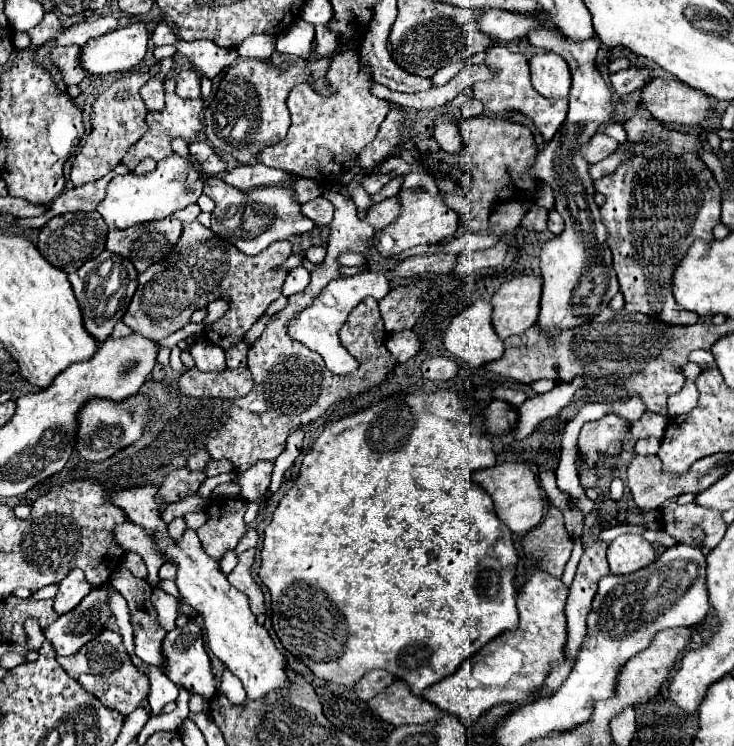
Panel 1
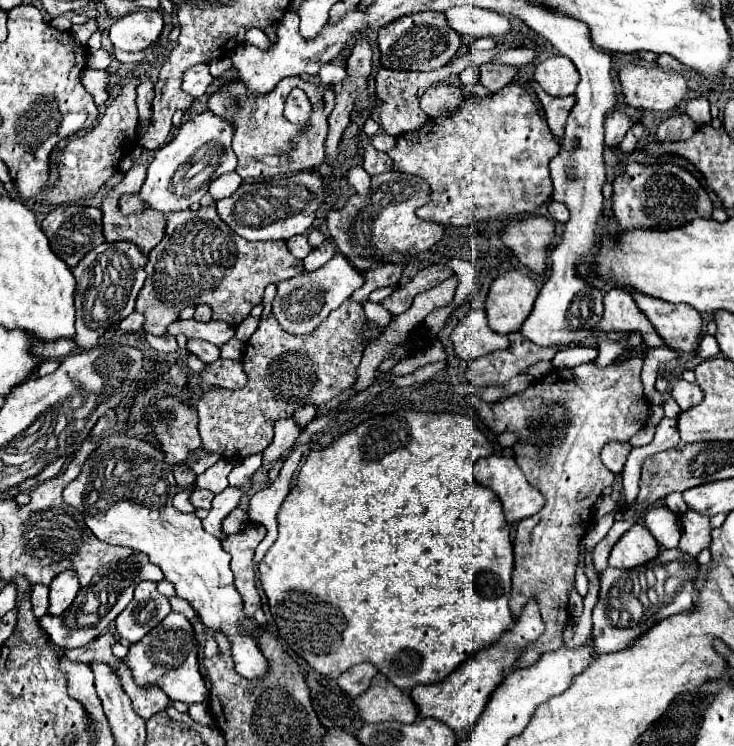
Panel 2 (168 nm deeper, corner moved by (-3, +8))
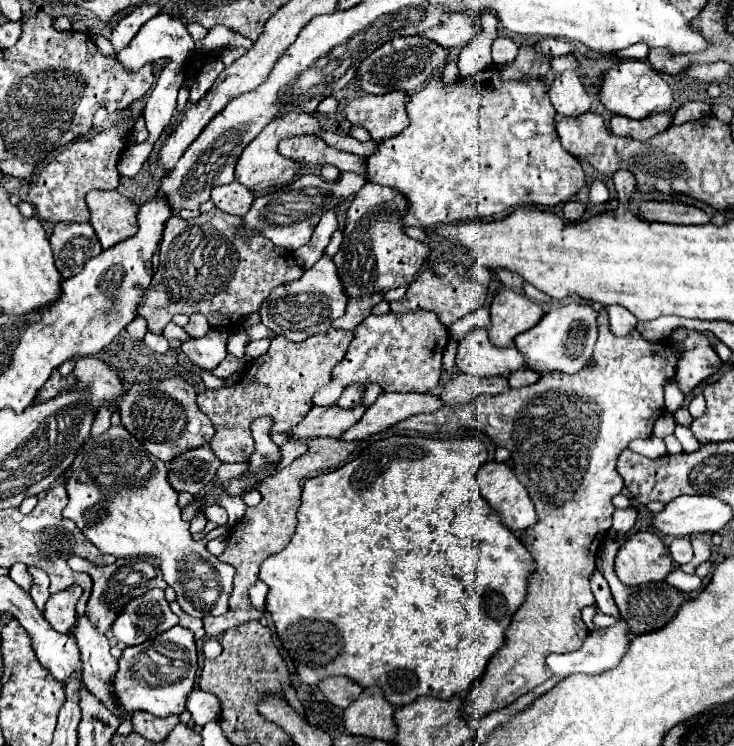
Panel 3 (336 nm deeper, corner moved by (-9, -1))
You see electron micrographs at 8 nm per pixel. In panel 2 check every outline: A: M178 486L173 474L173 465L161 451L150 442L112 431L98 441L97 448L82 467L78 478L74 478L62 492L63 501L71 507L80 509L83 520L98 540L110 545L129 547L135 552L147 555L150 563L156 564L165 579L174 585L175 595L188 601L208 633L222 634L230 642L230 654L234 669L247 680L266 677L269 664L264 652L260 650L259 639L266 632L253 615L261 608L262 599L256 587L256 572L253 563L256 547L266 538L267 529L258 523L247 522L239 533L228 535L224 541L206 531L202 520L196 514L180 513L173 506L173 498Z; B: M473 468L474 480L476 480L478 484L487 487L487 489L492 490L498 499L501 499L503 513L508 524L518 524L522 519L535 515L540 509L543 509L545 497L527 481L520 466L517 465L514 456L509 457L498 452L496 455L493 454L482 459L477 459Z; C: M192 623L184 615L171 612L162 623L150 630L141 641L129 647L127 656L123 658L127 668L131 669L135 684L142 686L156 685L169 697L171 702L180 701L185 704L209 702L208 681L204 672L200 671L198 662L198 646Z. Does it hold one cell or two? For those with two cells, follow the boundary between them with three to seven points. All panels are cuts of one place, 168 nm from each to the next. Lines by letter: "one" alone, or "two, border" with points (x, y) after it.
A: two, border (221, 541), (222, 547), (230, 556), (233, 584), (241, 596), (243, 612), (251, 618)
B: one
C: one

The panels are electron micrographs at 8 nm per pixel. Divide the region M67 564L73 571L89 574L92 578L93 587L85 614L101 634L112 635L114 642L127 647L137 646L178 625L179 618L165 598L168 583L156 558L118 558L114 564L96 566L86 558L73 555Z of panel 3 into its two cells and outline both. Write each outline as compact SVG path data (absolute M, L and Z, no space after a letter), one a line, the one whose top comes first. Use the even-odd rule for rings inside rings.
M73 555L68 558L67 564L73 571L89 574L92 578L93 587L85 614L101 634L105 635L110 634L112 622L116 620L118 614L132 598L137 598L152 588L165 589L168 587L168 583L165 582L160 571L160 561L154 557L118 558L114 564L96 566L86 558Z
M152 588L124 606L112 622L110 635L114 642L137 646L178 625L178 619L165 598L165 589Z

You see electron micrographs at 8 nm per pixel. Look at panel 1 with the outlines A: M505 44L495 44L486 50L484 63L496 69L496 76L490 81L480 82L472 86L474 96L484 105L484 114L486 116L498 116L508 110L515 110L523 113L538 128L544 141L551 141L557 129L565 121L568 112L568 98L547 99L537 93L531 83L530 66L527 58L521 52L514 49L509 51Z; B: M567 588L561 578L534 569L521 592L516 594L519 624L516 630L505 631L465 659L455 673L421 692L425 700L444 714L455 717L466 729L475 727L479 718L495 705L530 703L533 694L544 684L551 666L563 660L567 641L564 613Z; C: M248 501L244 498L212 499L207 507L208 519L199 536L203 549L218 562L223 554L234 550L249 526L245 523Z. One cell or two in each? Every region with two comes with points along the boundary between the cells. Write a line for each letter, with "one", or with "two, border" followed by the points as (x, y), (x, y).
A: one
B: one
C: one

